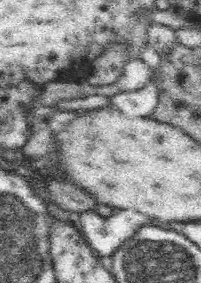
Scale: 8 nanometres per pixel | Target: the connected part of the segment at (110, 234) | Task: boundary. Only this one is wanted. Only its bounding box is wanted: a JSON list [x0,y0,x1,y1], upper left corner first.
[79,208,150,258]

